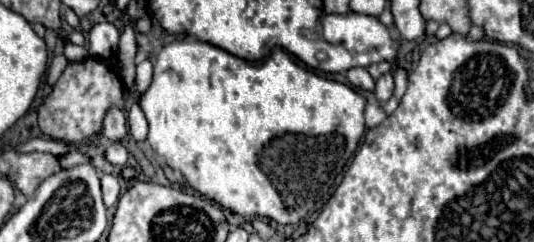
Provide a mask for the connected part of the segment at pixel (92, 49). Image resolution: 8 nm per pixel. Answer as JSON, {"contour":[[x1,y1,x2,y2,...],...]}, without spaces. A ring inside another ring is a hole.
{"contour":[[97,22,89,32,89,54,93,58,109,60,117,54,119,30,111,22]]}

